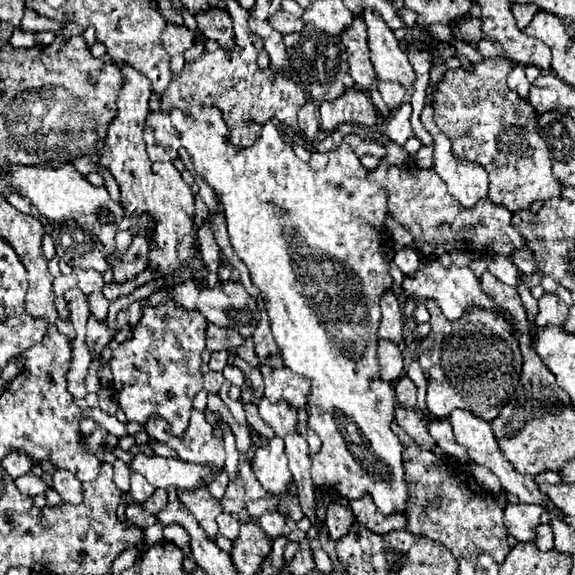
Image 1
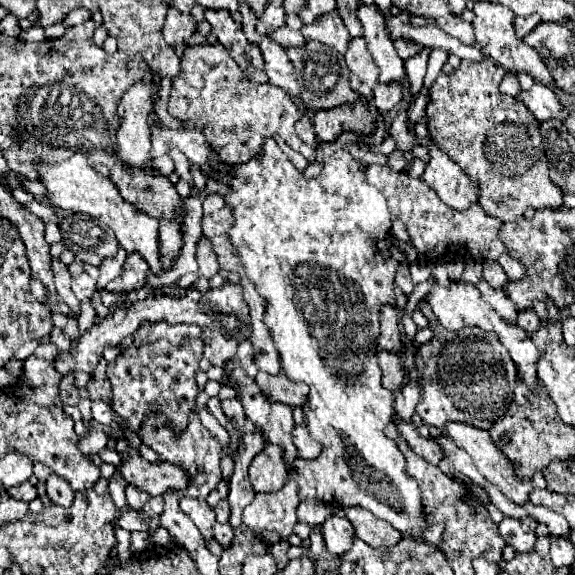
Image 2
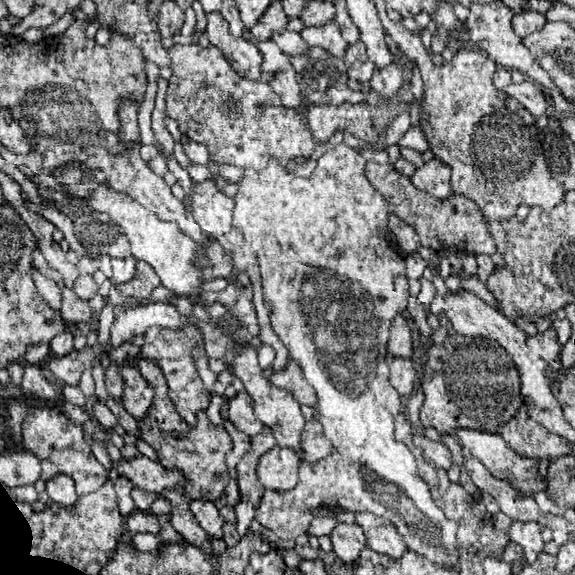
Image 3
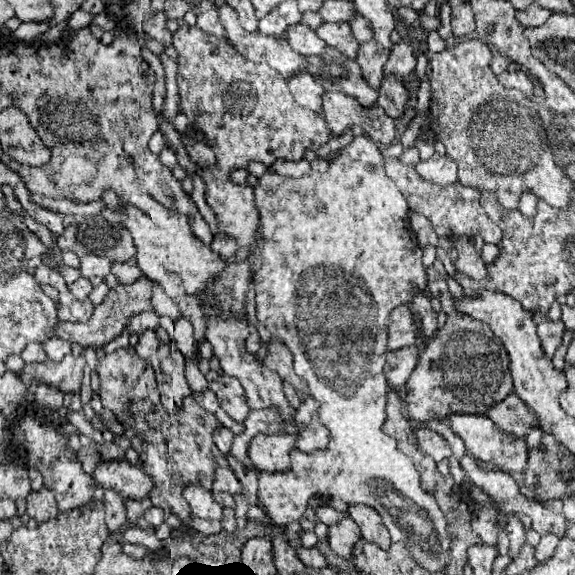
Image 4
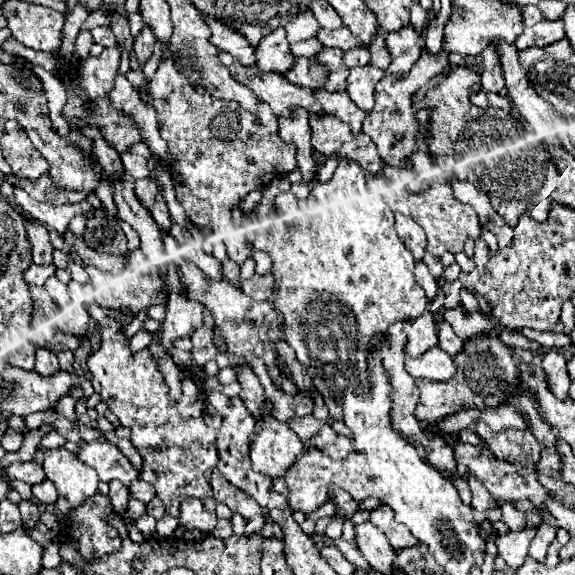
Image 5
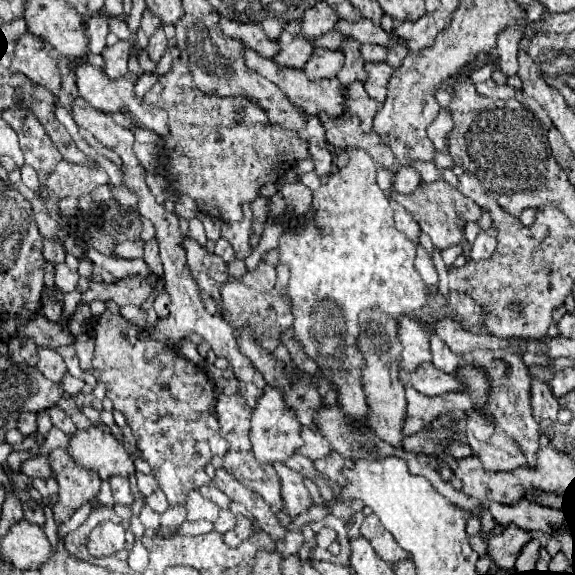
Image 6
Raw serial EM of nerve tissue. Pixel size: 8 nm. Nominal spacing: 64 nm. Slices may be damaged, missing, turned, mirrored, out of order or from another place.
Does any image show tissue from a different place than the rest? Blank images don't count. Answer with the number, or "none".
none

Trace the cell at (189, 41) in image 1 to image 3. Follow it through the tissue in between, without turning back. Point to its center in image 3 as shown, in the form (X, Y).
(172, 18)

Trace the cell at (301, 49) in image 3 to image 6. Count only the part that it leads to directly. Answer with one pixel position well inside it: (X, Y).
(326, 64)

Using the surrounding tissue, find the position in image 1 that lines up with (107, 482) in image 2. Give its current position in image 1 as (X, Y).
(112, 474)

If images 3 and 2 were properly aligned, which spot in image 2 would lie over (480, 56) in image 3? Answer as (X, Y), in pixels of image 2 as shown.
(486, 59)

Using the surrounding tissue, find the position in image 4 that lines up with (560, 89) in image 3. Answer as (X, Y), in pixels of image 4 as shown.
(559, 79)

